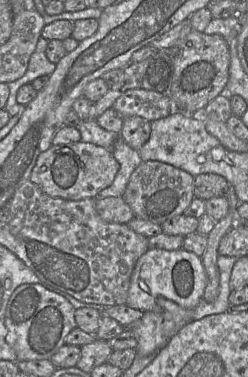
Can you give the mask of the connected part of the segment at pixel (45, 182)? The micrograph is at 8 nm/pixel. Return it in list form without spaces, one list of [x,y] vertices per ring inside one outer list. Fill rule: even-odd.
[[[82,140],[63,145],[52,144],[38,155],[30,180],[51,197],[66,200],[95,199],[101,190],[112,184],[119,167],[112,150],[101,146]]]

